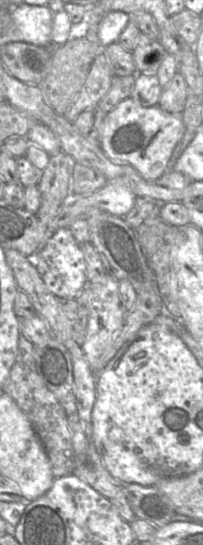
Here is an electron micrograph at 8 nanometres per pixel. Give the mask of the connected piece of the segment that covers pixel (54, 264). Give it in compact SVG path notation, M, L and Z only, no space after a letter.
M70 227L57 229L44 248L28 258L36 267L47 288L58 298L76 298L84 286L89 284L83 253Z

